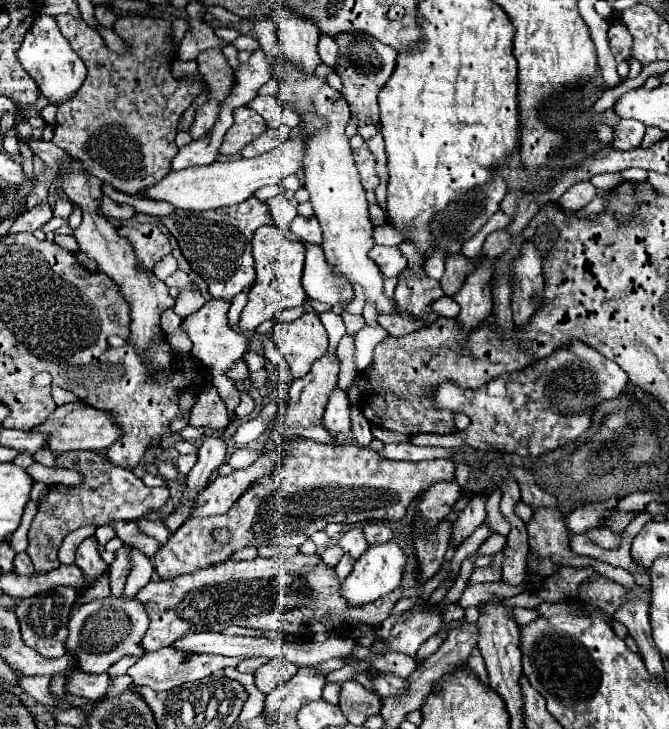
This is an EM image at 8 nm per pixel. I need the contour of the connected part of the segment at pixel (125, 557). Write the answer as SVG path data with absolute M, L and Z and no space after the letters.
M124 544L118 552L116 552L116 560L110 564L110 588L112 588L112 596L122 596L124 586L126 586L126 578L132 570L130 564L130 554L132 546Z

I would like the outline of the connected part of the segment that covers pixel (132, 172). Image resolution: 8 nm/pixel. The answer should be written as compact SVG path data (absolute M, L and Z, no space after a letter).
M60 14L58 26L68 42L74 46L74 52L80 54L88 68L88 76L82 86L76 90L72 98L58 104L58 116L54 124L54 138L52 142L60 146L64 152L74 156L82 162L86 172L96 176L98 180L112 184L116 190L124 194L138 196L146 188L158 184L170 170L170 162L178 152L174 142L176 126L182 114L190 108L194 98L206 88L206 82L200 74L190 78L174 78L170 72L170 60L174 58L174 44L172 44L172 24L162 18L142 18L142 16L124 16L118 18L114 24L114 32L124 38L132 46L132 52L120 56L104 44L102 36L88 24L74 20L68 14Z

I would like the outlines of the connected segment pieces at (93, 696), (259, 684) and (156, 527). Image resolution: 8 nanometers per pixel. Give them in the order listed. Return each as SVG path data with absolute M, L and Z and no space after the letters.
M76 672L76 676L70 676L66 684L66 692L84 696L90 700L102 700L108 696L110 688L110 678L108 674L86 674L86 672Z
M274 658L262 664L254 672L254 684L260 692L268 694L270 690L286 684L296 672L298 672L298 666L294 666L292 662L286 662L284 658Z
M139 519L137 524L141 533L155 538L158 542L160 542L160 544L165 545L169 541L170 533L161 521L152 522Z

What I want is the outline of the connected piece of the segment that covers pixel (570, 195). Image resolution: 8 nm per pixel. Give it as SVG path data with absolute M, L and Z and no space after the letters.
M578 182L578 184L570 186L570 190L560 198L560 204L568 210L580 210L594 198L594 194L596 194L596 190L590 182Z

